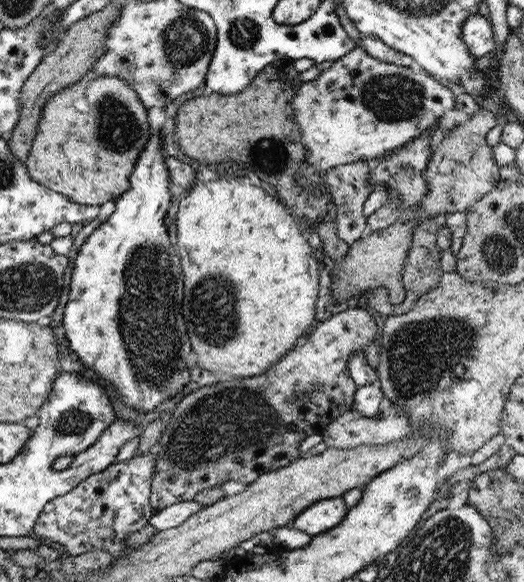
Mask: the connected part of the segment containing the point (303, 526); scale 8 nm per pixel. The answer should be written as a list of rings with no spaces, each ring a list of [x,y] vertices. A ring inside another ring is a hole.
[[[343,496],[321,499],[298,514],[290,525],[308,535],[317,536],[340,525],[348,511]]]

